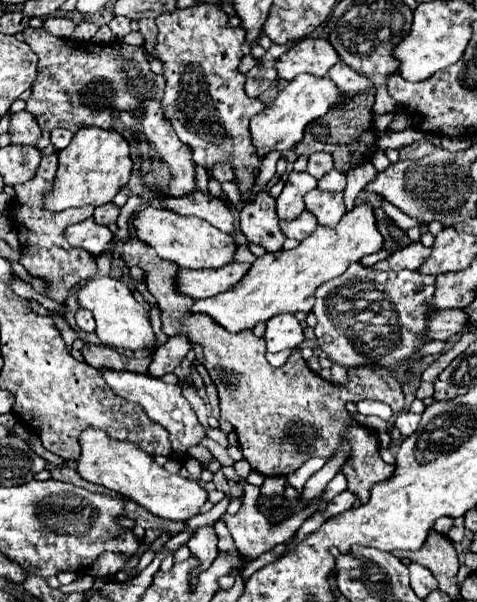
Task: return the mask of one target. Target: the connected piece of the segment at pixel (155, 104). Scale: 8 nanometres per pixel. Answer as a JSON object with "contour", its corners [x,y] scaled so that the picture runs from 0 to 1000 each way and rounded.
{"contour":[[[48,48],[52,71],[78,88],[82,108],[78,108],[78,131],[65,145],[65,161],[57,164],[57,184],[73,191],[86,214],[111,218],[119,211],[161,218],[166,211],[220,211],[249,218],[266,238],[275,241],[275,264],[279,264],[279,287],[266,311],[258,311],[241,324],[241,337],[249,344],[262,341],[262,334],[279,324],[296,327],[304,337],[342,334],[350,327],[384,327],[413,317],[409,307],[409,267],[400,264],[400,244],[375,234],[375,228],[363,218],[358,201],[342,191],[338,181],[338,161],[346,148],[346,128],[317,118],[312,101],[304,95],[300,78],[249,78],[241,71],[233,75],[208,75],[187,68],[149,68],[128,65],[94,48]]]}

